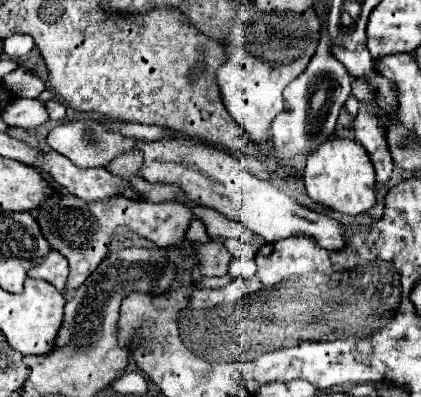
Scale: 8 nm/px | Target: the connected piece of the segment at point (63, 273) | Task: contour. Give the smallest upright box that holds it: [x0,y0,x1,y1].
[28,252,68,292]

